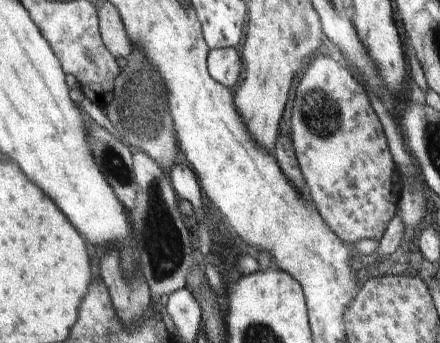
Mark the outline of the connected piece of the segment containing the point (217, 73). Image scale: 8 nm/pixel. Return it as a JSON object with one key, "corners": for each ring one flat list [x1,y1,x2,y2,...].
{"corners":[[235,48,207,52,207,74,219,86,231,90,239,80,239,70,241,70,241,58,237,56]]}

